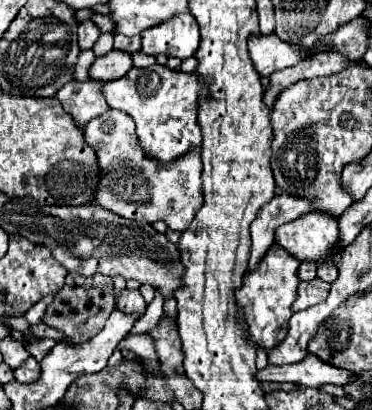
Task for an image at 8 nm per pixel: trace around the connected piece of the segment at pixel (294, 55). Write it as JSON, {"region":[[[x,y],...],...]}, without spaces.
{"region":[[[270,33],[270,35],[252,35],[248,39],[248,51],[256,71],[264,77],[270,77],[274,71],[292,67],[322,49],[312,49],[312,53],[300,53],[298,49],[292,49],[292,45],[286,45],[286,41],[280,41],[276,33]]]}

